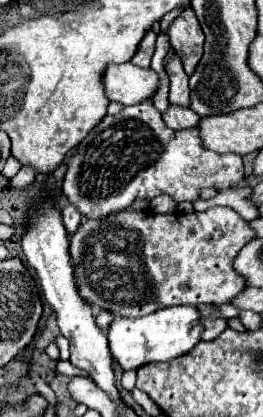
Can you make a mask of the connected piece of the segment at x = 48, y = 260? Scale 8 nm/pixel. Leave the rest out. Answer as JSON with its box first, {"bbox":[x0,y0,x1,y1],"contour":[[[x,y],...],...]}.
{"bbox":[22,197,120,401],"contour":[[[48,197],[48,199],[44,199],[42,207],[38,211],[34,211],[32,217],[30,217],[30,225],[28,225],[28,229],[22,237],[24,255],[30,263],[30,267],[34,267],[36,273],[38,273],[38,279],[40,279],[40,285],[44,289],[44,297],[46,297],[48,305],[58,315],[58,327],[60,327],[62,335],[70,341],[70,359],[74,357],[74,361],[80,363],[80,369],[86,369],[100,389],[104,389],[110,397],[120,401],[120,395],[114,387],[112,355],[110,355],[110,349],[108,349],[108,341],[106,341],[104,331],[96,325],[96,321],[92,317],[90,303],[86,303],[78,295],[68,245],[70,245],[70,241],[68,241],[66,229],[62,225],[62,217],[56,211],[54,199]]]}

